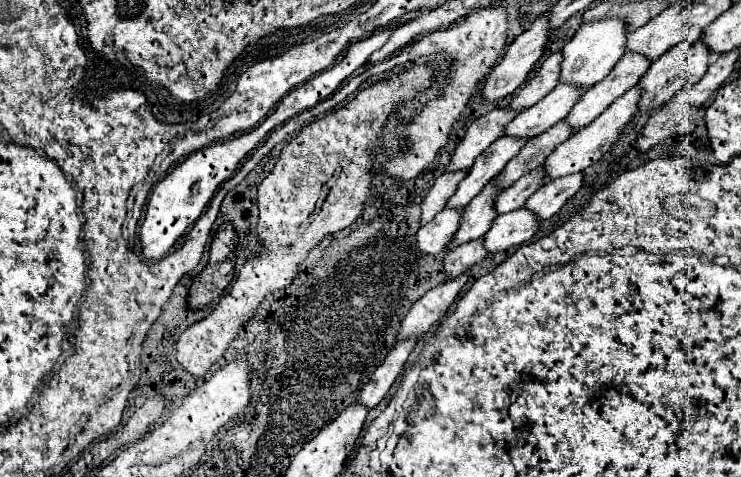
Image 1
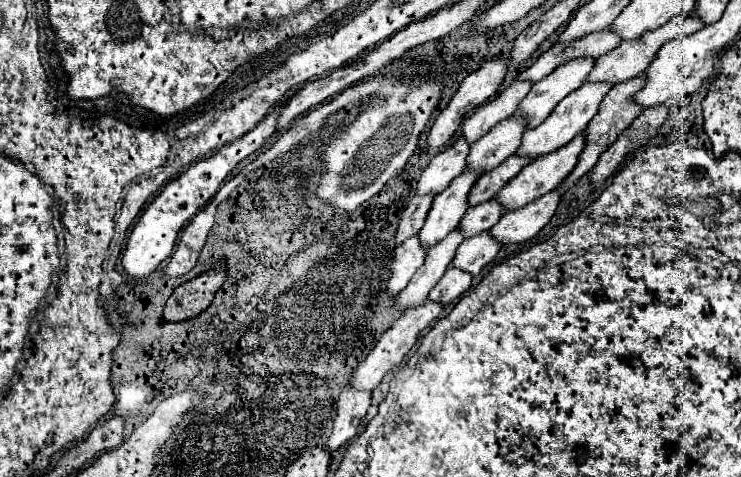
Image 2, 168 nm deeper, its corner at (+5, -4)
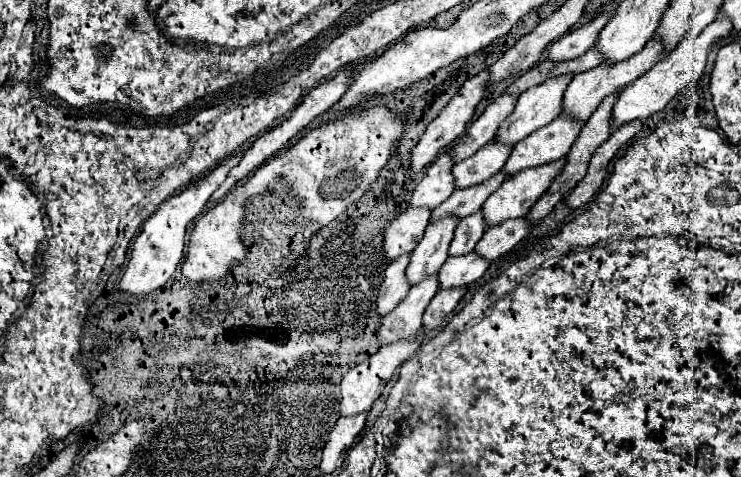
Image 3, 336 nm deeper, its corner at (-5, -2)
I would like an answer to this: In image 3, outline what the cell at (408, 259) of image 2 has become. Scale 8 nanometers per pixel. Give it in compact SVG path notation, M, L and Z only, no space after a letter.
M402 255L400 259L392 261L384 271L384 281L380 285L378 297L376 297L376 311L380 317L388 315L410 291L410 283L406 281L406 265L410 261L410 255Z

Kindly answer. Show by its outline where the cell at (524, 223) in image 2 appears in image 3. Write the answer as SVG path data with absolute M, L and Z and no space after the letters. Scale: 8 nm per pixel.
M510 219L502 225L490 227L484 231L482 239L476 243L474 253L480 253L484 259L498 259L500 255L508 253L518 241L522 241L530 233L532 225L526 219Z

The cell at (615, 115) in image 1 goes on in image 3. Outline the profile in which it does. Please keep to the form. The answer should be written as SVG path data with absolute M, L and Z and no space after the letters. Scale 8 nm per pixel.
M562 161L526 169L506 179L482 205L486 225L496 227L502 221L526 217L530 207L538 201L538 195L550 187L550 181L558 175L558 171L562 171Z

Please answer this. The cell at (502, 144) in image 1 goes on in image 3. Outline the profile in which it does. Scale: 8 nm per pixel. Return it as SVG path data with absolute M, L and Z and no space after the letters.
M446 217L442 221L432 223L426 229L424 239L410 255L410 263L406 267L408 283L416 285L442 267L442 263L448 257L448 245L450 245L450 239L454 237L456 225L458 225L458 219Z

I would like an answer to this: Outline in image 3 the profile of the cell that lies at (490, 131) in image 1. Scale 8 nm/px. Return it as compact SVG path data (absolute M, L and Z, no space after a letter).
M442 153L428 167L424 179L416 185L416 189L410 197L410 207L434 209L440 203L444 203L454 191L454 177L452 177L450 169L452 169L452 159L448 153Z

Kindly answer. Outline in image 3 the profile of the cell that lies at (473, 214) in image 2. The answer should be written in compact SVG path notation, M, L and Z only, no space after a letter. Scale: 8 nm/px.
M482 211L460 219L460 225L454 229L454 239L450 241L448 255L466 255L474 249L474 245L480 241L480 237L486 231L486 223L482 219Z

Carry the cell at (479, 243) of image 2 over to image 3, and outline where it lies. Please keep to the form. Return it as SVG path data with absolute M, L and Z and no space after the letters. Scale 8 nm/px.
M474 251L462 257L448 257L446 263L438 271L438 283L440 289L456 289L466 287L474 281L478 281L484 271L488 269L490 261L476 255Z

